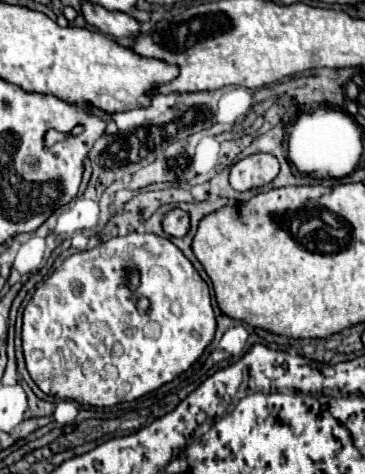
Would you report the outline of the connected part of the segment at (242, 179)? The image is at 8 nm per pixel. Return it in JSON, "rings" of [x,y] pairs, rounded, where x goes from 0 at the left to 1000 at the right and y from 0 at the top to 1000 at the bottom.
{"rings":[[[693,325],[633,350],[627,384],[644,401],[666,405],[682,397],[737,388],[764,363],[764,342],[742,325]]]}

